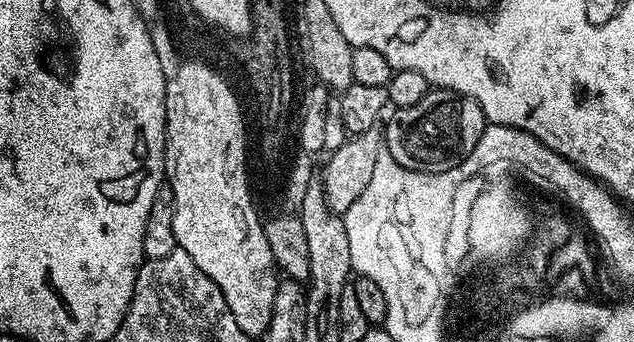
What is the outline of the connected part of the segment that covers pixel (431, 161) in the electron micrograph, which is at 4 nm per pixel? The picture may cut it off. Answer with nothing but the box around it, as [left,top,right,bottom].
[384,90,488,172]

